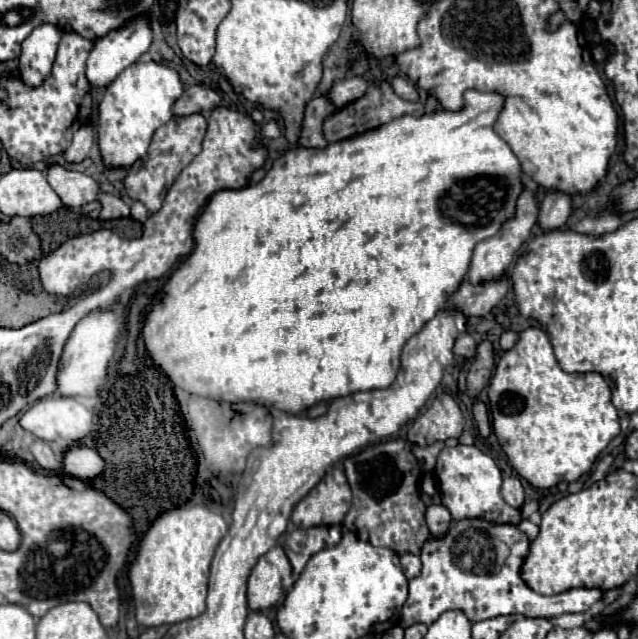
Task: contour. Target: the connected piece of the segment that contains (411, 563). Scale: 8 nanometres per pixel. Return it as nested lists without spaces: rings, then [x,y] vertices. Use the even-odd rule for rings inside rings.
[[[405,553],[405,555],[401,555],[401,569],[407,579],[417,577],[421,573],[421,559],[411,553]]]

